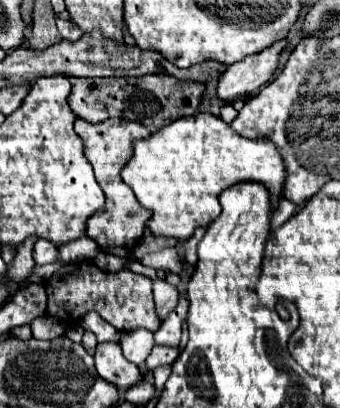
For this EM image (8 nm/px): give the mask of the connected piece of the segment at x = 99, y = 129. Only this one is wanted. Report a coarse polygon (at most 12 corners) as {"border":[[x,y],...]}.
{"border":[[77,118],[85,158],[107,198],[85,234],[127,258],[151,210],[121,180],[133,142],[151,130],[125,118]]}

